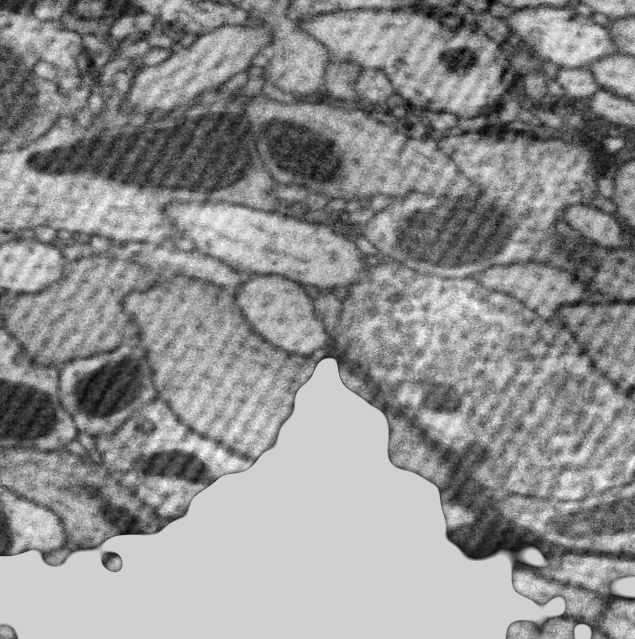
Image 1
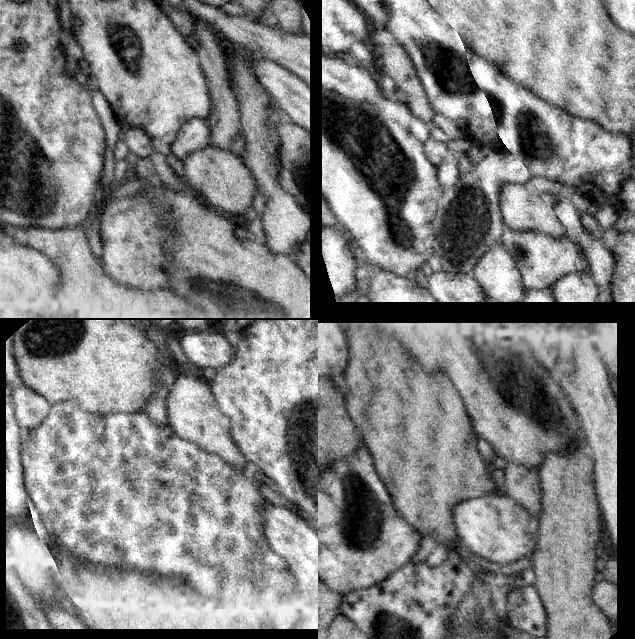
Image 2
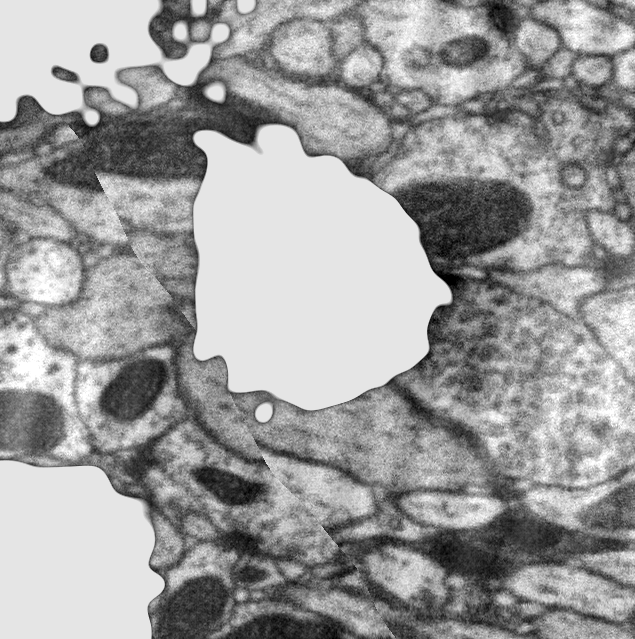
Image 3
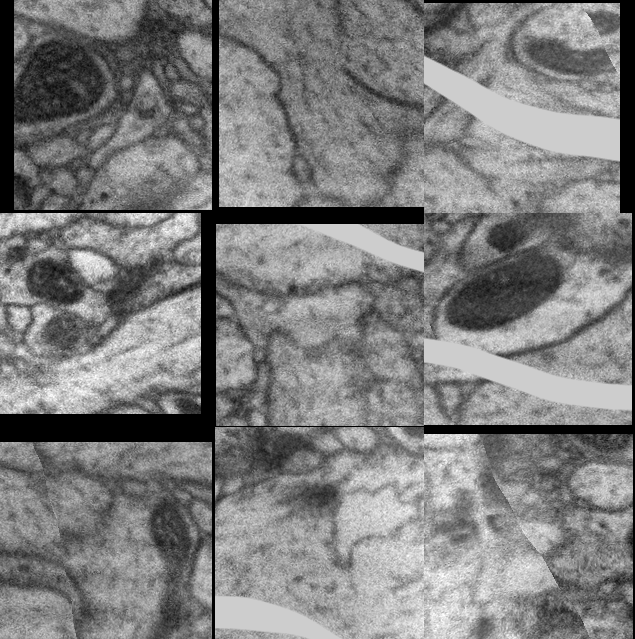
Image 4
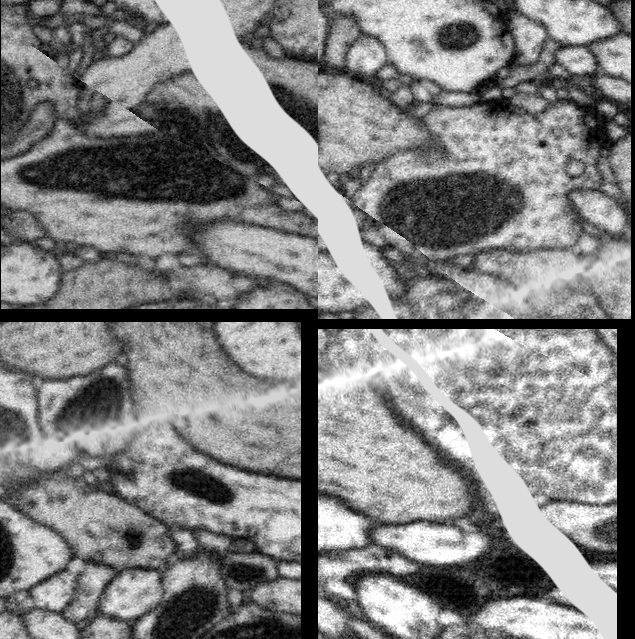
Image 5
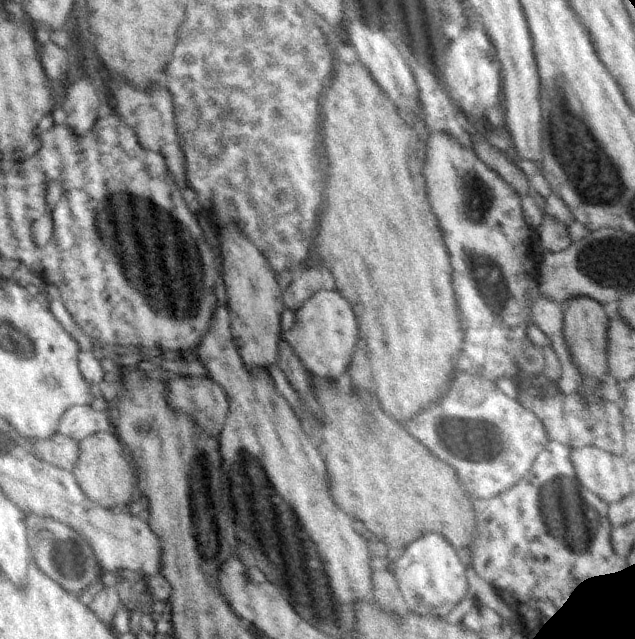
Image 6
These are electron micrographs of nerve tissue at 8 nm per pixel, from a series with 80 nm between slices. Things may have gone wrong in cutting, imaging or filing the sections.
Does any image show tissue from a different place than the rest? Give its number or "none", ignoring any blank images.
4

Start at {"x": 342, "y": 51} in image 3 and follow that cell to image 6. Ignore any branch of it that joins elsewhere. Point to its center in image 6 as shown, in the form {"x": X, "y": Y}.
{"x": 60, "y": 451}

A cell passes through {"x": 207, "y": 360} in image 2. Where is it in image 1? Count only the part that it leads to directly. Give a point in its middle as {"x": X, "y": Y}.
{"x": 603, "y": 229}

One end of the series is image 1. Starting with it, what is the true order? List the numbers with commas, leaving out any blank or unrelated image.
1, 5, 3, 6, 2

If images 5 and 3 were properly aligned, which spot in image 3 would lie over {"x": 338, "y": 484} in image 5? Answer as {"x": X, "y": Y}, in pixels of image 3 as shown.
{"x": 325, "y": 454}

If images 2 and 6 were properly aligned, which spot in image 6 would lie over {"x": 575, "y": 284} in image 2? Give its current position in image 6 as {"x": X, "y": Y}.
{"x": 633, "y": 386}

